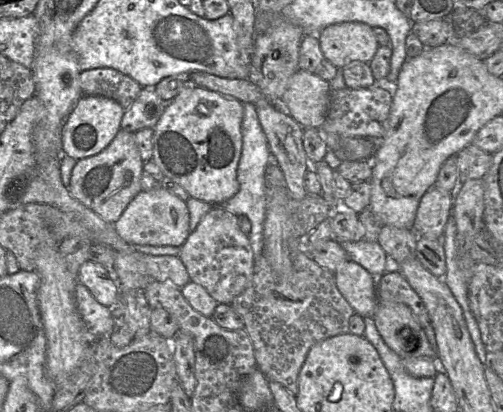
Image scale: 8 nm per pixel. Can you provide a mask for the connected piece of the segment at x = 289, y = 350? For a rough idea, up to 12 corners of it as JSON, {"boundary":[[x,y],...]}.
{"boundary":[[304,250],[277,279],[264,254],[230,304],[268,381],[298,393],[310,348],[354,309]]}

